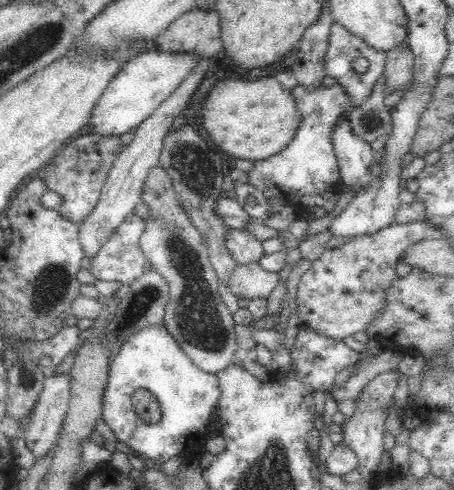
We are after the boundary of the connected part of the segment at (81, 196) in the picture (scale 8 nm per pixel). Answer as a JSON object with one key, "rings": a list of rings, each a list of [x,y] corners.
{"rings":[[[88,132],[78,134],[57,150],[50,161],[39,168],[34,175],[44,179],[49,189],[62,197],[58,212],[80,224],[95,209],[100,198],[100,189],[103,189],[107,176],[124,147],[119,135]]]}

